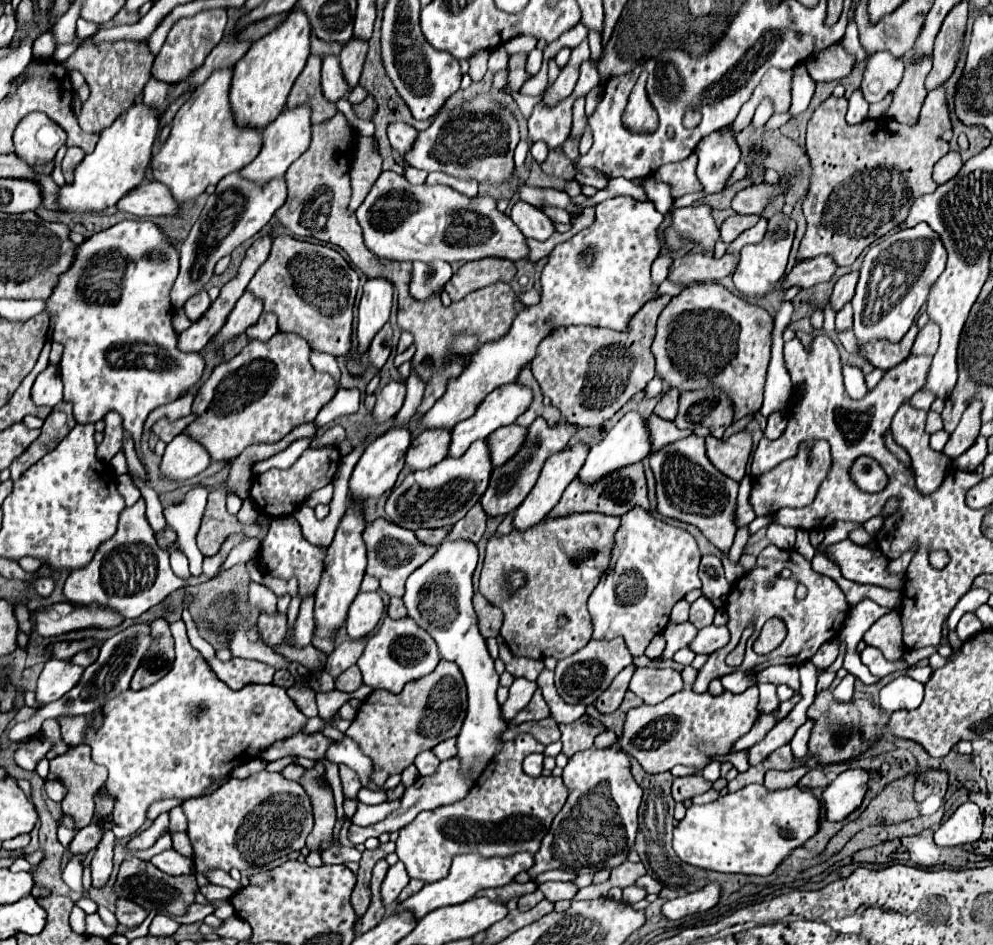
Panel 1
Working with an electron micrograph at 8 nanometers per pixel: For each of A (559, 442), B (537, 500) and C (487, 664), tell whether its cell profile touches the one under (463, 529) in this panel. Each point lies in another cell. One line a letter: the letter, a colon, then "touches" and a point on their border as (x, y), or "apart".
A: touches (483, 510)
B: apart
C: touches (461, 539)

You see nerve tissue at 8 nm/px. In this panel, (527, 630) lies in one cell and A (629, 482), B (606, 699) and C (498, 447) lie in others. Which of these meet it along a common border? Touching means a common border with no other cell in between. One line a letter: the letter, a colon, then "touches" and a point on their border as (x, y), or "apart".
A: touches (584, 512)
B: apart
C: apart

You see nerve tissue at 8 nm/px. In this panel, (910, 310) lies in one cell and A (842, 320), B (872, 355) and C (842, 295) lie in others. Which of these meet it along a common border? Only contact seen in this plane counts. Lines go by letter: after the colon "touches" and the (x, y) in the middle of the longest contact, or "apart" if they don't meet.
A: touches (852, 315)
B: touches (886, 339)
C: touches (855, 286)

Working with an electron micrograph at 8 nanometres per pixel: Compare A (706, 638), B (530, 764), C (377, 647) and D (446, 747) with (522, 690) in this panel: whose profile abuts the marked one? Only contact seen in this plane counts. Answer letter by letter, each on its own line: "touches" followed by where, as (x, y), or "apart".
A: apart
B: apart
C: apart
D: apart

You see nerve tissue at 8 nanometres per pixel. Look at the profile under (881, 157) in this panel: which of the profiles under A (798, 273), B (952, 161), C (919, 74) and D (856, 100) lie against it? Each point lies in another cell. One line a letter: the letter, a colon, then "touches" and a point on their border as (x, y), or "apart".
A: touches (818, 256)
B: touches (933, 167)
C: touches (908, 124)
D: touches (846, 114)

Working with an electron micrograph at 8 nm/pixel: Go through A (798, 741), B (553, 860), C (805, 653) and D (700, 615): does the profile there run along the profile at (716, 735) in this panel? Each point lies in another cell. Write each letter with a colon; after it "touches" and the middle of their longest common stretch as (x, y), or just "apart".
A: apart
B: touches (623, 751)
C: touches (697, 691)
D: apart

